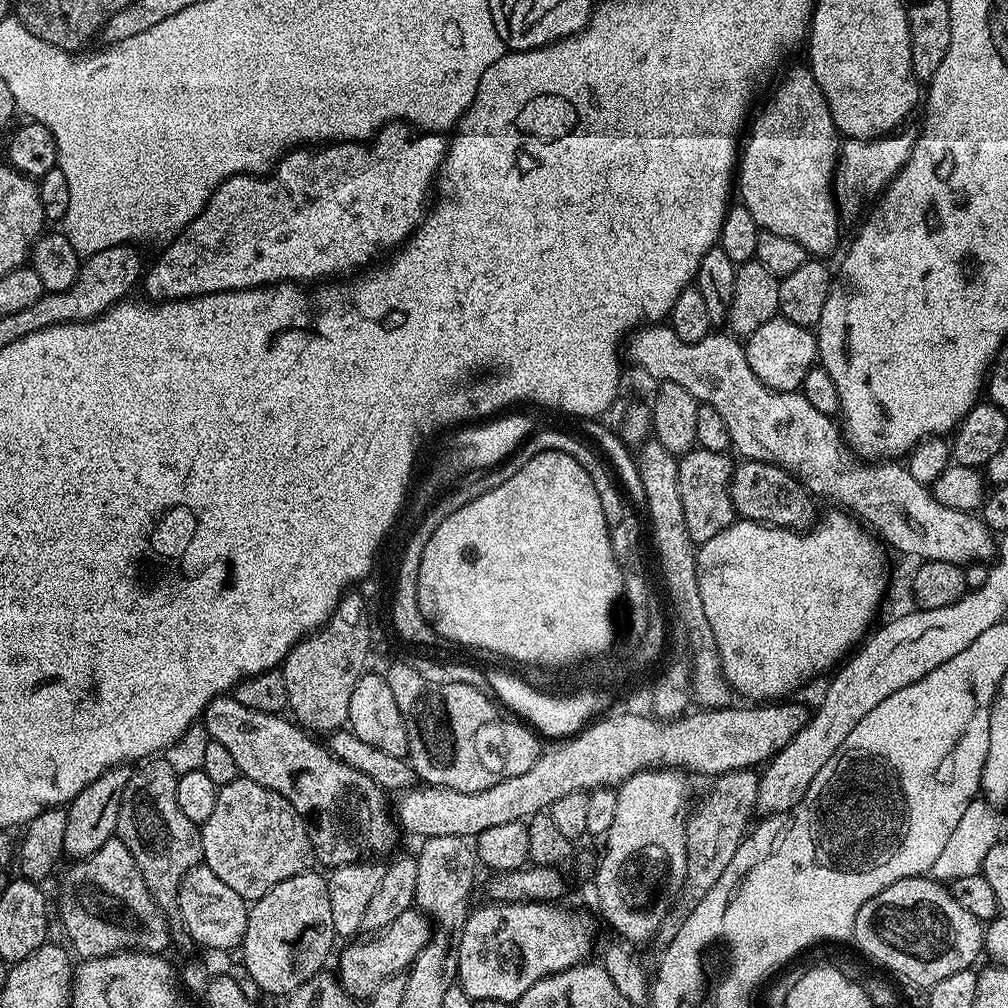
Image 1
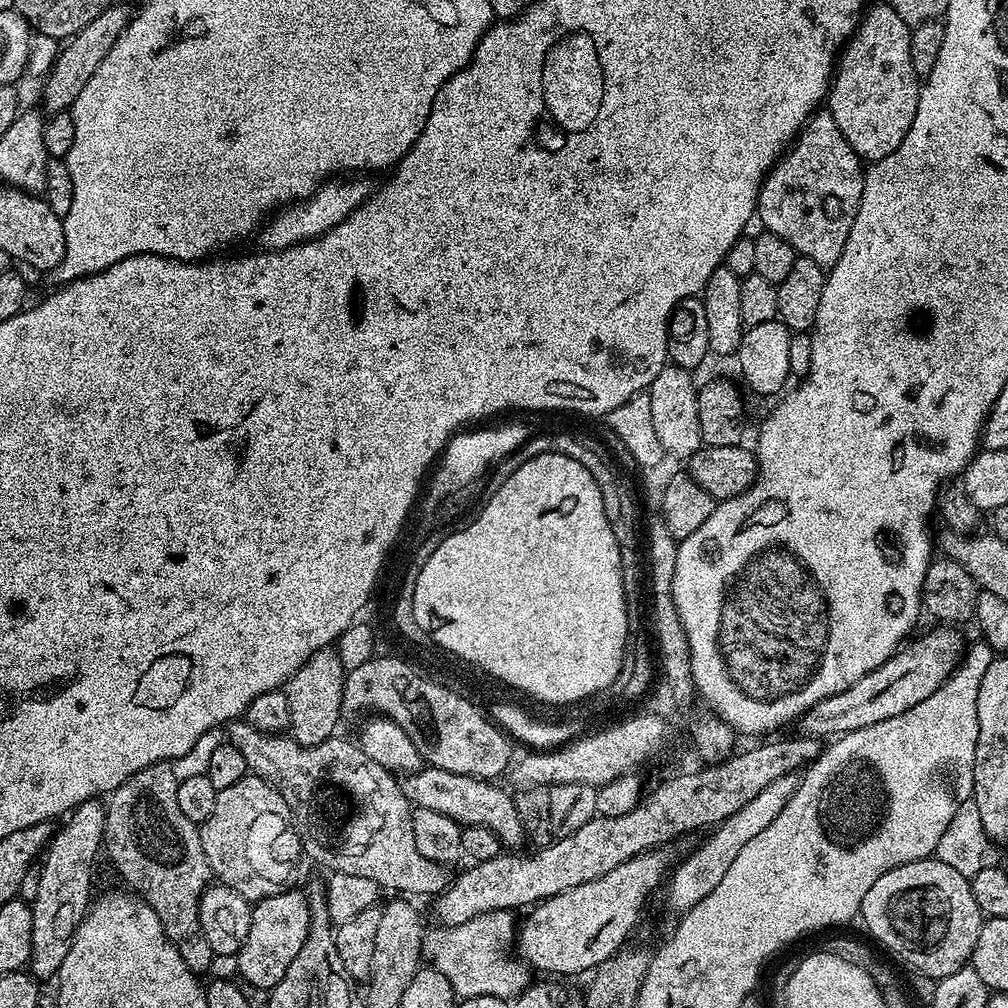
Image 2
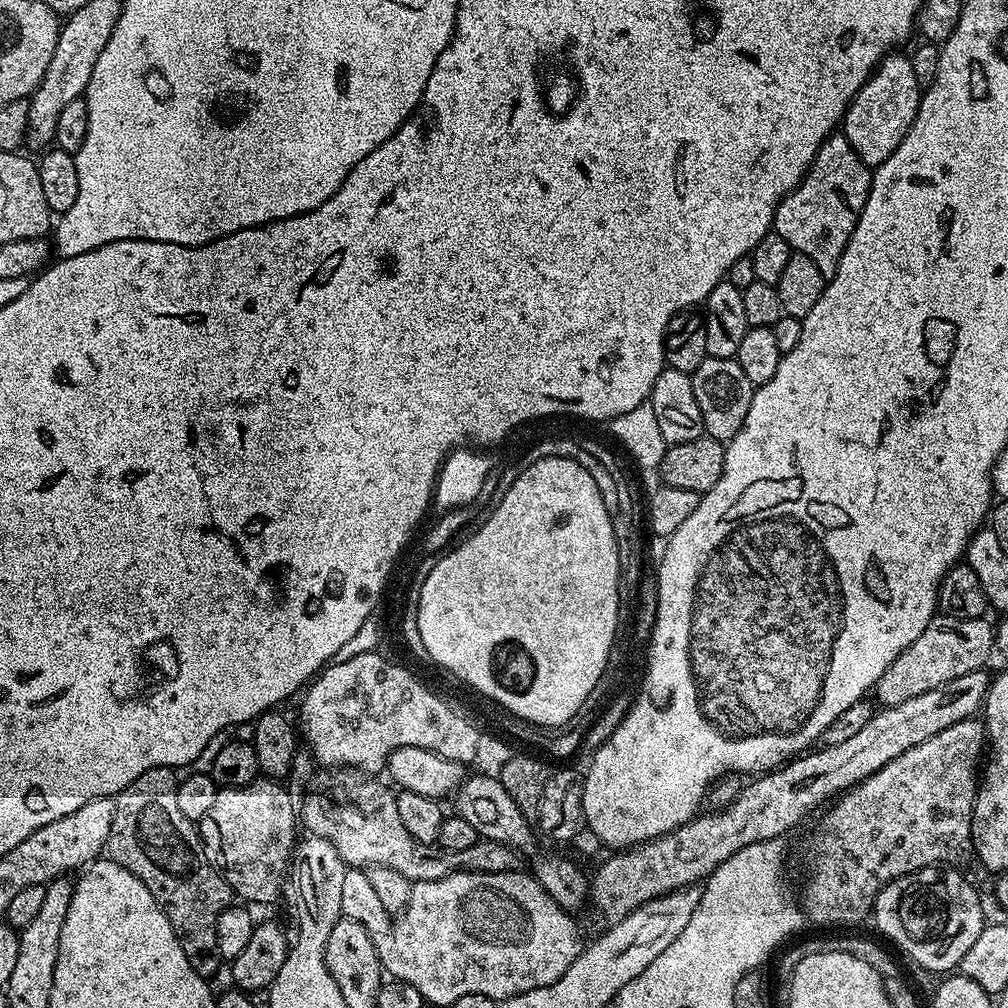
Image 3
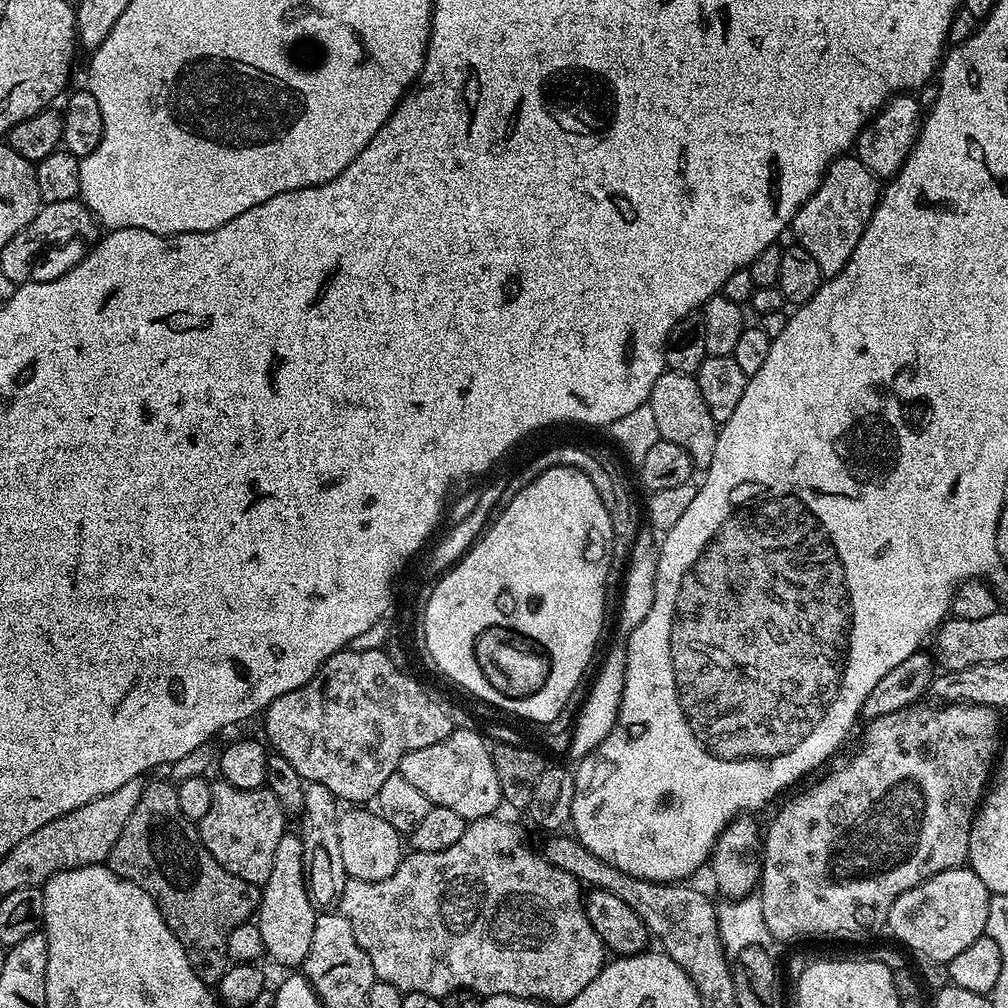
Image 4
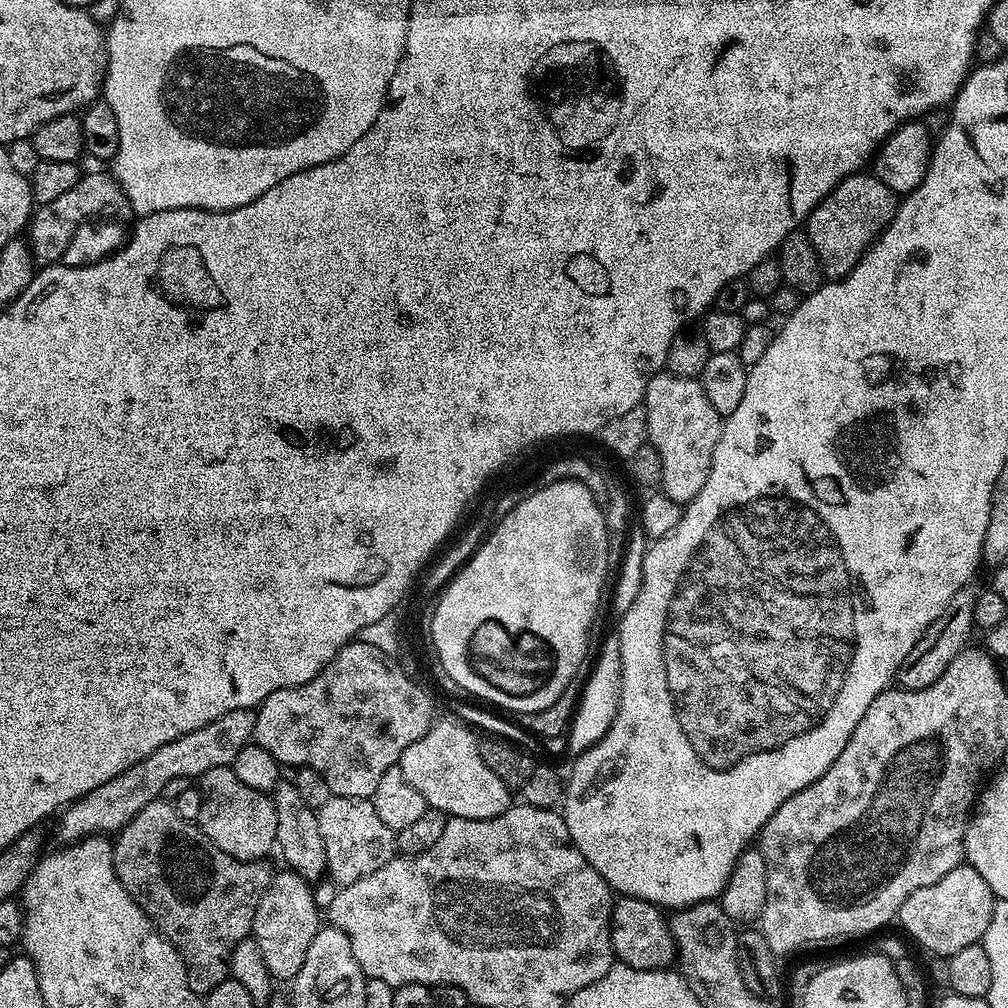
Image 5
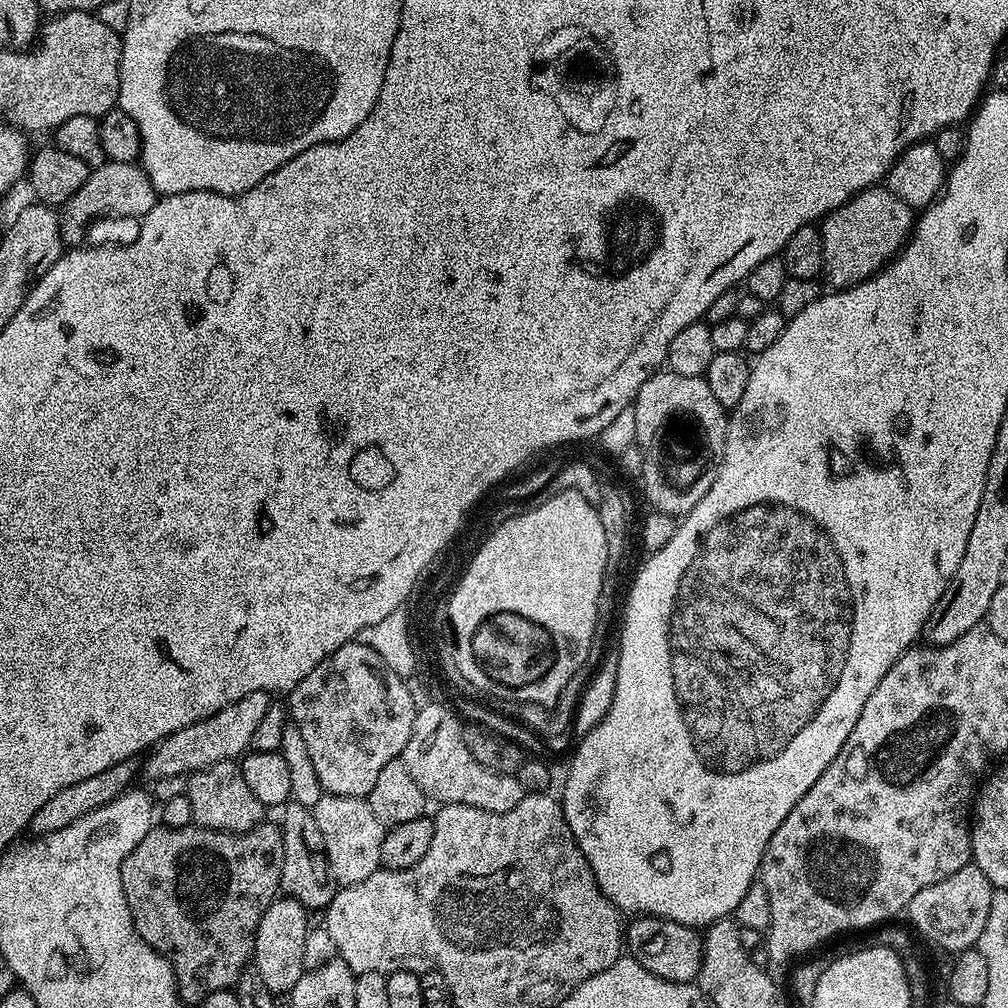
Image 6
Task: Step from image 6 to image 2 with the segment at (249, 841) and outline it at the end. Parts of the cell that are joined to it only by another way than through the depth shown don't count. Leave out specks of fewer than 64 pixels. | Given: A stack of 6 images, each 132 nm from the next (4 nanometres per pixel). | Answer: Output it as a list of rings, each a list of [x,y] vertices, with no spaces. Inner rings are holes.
[[[171,763],[151,764],[131,776],[110,793],[104,813],[103,851],[108,852],[127,887],[144,897],[158,914],[166,938],[182,954],[192,972],[204,974],[214,961],[210,942],[202,934],[198,918],[200,899],[213,879],[197,824],[190,822],[178,806],[178,786]]]

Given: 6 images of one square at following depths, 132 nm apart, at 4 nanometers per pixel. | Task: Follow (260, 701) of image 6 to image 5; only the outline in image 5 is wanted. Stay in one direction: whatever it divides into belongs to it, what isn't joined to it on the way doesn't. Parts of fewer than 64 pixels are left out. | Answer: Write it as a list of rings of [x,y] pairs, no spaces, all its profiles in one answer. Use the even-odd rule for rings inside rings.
[[[247,708],[230,710],[230,714],[222,714],[222,718],[214,718],[202,730],[190,730],[190,734],[182,734],[182,738],[174,738],[174,742],[166,742],[166,746],[158,746],[154,754],[150,754],[142,762],[134,762],[130,770],[126,770],[118,778],[110,778],[110,782],[102,782],[98,790],[90,790],[82,798],[59,813],[60,836],[65,845],[84,840],[93,834],[116,834],[127,826],[142,810],[142,806],[150,806],[163,793],[166,782],[174,782],[174,778],[187,776],[199,778],[206,770],[227,768],[238,758],[238,750],[253,743],[256,735],[256,713]]]

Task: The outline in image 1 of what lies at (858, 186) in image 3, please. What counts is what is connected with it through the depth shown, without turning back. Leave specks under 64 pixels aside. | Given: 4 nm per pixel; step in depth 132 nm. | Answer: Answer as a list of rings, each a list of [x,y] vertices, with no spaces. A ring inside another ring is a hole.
[[[801,66],[790,69],[785,74],[784,81],[773,90],[772,97],[765,102],[764,109],[758,112],[747,129],[746,139],[738,156],[739,203],[743,204],[746,210],[750,210],[754,222],[761,230],[782,234],[782,238],[794,238],[798,246],[808,251],[809,257],[828,258],[824,256],[830,255],[840,244],[842,217],[836,206],[834,181],[842,137],[836,131],[830,106],[811,68]]]

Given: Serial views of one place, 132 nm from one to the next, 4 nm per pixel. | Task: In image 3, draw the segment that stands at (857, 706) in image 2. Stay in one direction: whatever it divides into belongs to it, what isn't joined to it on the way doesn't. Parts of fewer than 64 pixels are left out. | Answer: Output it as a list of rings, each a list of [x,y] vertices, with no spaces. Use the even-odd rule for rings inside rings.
[[[943,614],[933,616],[918,639],[910,642],[910,646],[886,666],[874,689],[875,703],[885,708],[898,706],[906,702],[906,698],[918,698],[918,694],[926,694],[926,690],[934,690],[934,686],[962,678],[962,674],[981,671],[984,663],[993,658],[995,649],[995,631],[986,621],[984,618],[959,620]]]

